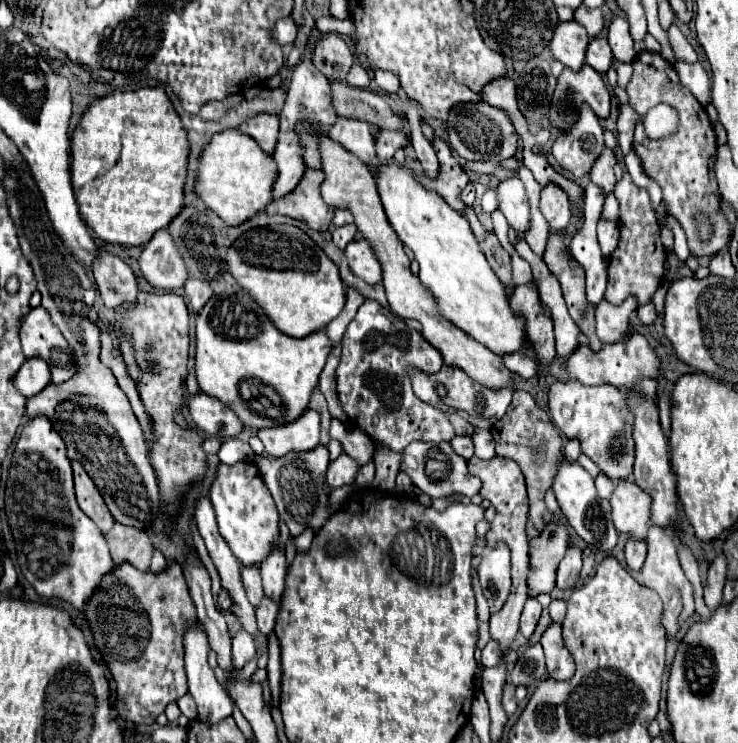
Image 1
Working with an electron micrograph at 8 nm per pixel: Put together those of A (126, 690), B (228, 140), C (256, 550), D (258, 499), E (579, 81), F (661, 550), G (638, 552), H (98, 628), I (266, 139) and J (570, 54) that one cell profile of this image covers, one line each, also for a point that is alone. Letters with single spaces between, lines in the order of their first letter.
A H
B
C D
E
F
G
I
J

